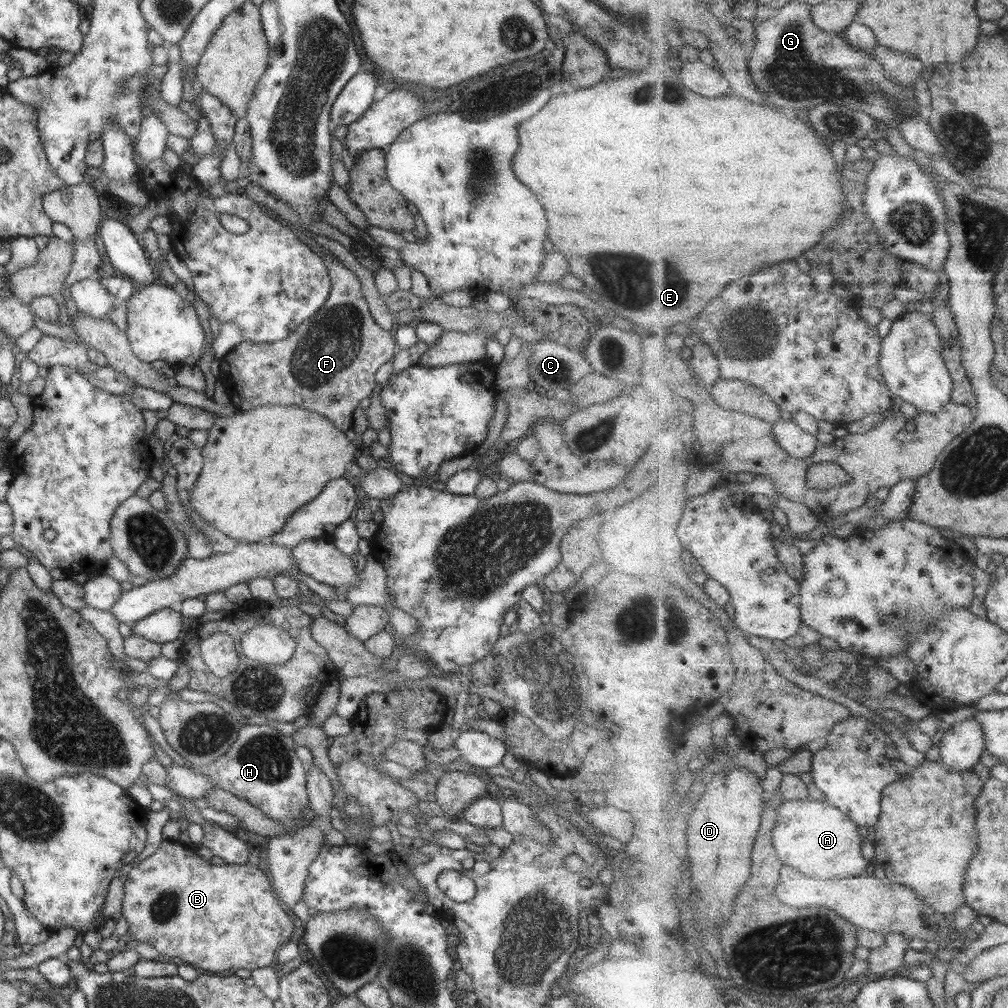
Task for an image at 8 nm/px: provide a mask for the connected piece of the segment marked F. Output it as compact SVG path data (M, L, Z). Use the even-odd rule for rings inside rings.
M321 255L325 263L331 288L327 300L317 312L304 320L287 338L277 342L251 343L241 341L220 359L220 373L216 377L221 382L230 405L245 412L259 406L283 404L297 406L303 410L324 416L339 432L345 432L353 427L352 414L359 401L371 396L376 384L375 371L393 359L398 350L395 340L389 331L383 330L374 323L368 311L368 306L362 295L361 285L356 274L341 266L335 258Z

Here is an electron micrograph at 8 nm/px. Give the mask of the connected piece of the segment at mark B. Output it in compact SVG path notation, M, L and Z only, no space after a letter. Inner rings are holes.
M162 840L159 848L151 855L141 860L137 865L132 864L131 870L127 873L125 882L123 882L124 893L121 905L121 914L123 918L128 922L128 933L137 942L145 942L151 944L158 954L163 956L175 956L179 958L181 962L189 964L191 967L196 968L198 971L208 972L211 974L232 974L233 971L239 970L239 968L245 968L245 970L253 970L254 968L267 966L273 956L275 956L275 949L280 947L291 936L292 930L292 917L287 915L284 904L276 897L276 894L272 890L271 880L268 875L257 869L257 866L251 864L210 864L209 860L199 857L196 852L191 852L187 848L178 842L172 842Z

